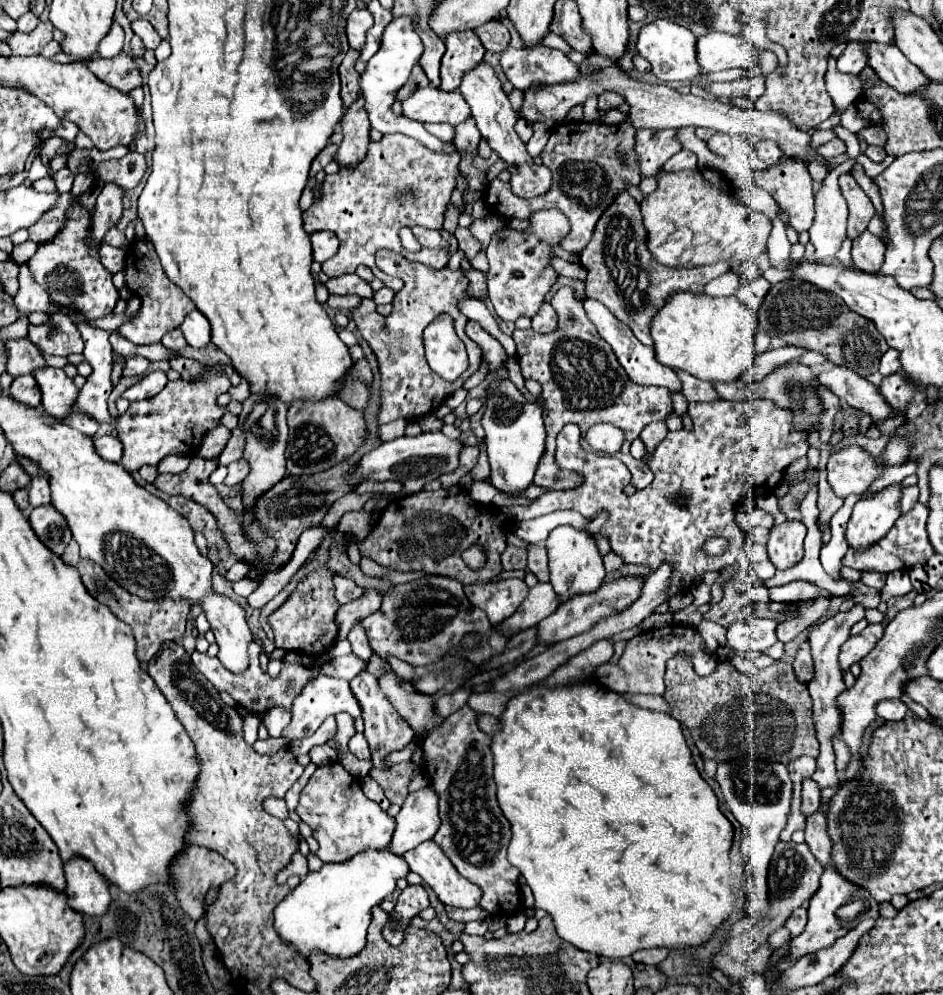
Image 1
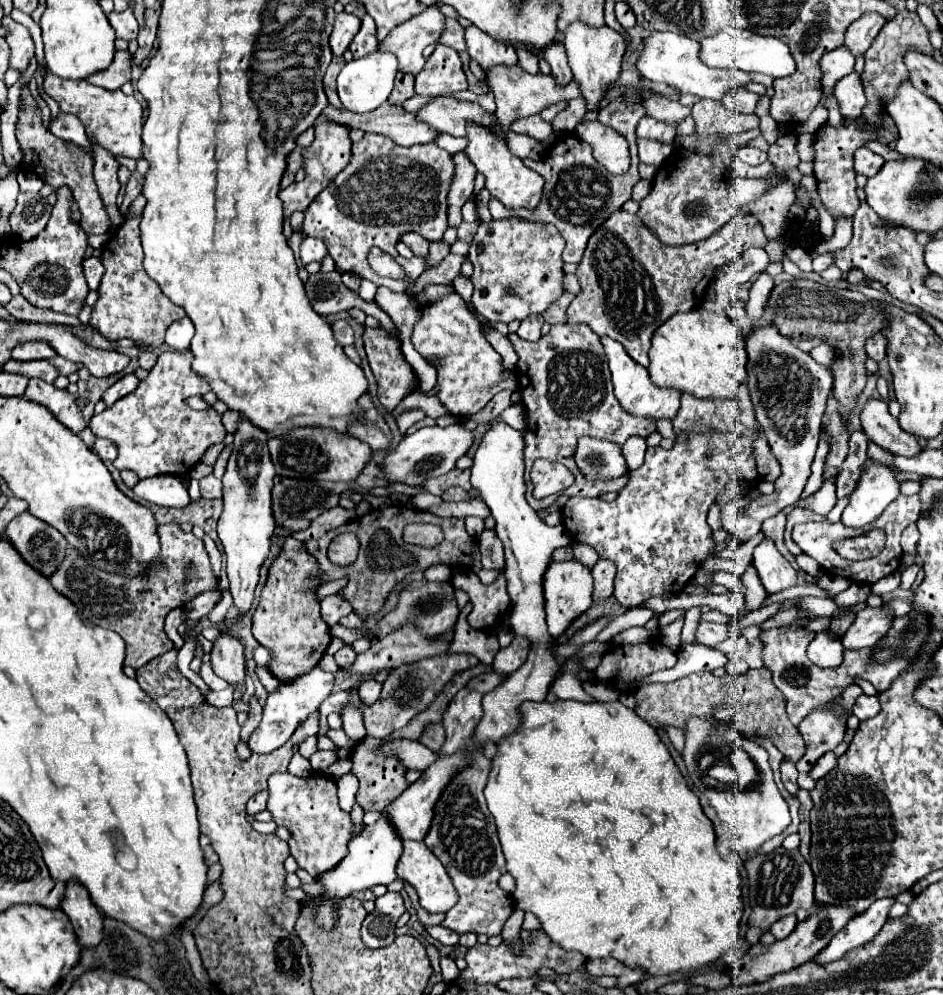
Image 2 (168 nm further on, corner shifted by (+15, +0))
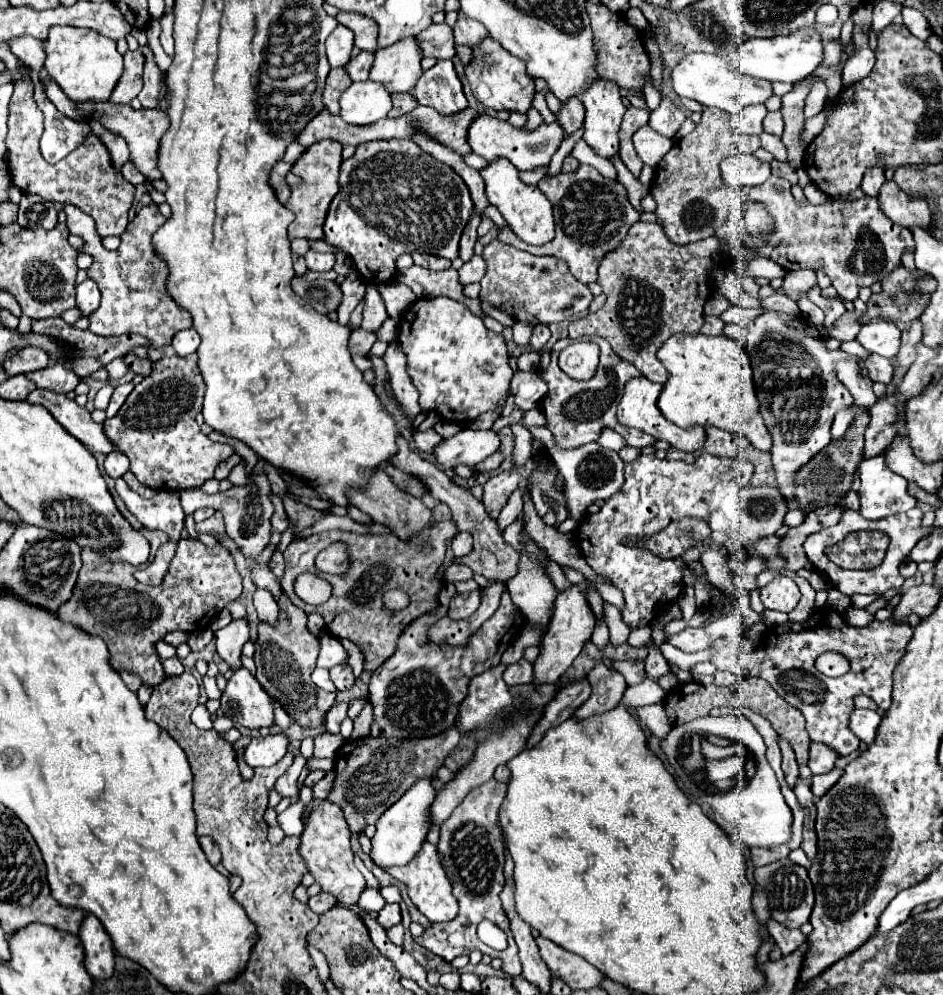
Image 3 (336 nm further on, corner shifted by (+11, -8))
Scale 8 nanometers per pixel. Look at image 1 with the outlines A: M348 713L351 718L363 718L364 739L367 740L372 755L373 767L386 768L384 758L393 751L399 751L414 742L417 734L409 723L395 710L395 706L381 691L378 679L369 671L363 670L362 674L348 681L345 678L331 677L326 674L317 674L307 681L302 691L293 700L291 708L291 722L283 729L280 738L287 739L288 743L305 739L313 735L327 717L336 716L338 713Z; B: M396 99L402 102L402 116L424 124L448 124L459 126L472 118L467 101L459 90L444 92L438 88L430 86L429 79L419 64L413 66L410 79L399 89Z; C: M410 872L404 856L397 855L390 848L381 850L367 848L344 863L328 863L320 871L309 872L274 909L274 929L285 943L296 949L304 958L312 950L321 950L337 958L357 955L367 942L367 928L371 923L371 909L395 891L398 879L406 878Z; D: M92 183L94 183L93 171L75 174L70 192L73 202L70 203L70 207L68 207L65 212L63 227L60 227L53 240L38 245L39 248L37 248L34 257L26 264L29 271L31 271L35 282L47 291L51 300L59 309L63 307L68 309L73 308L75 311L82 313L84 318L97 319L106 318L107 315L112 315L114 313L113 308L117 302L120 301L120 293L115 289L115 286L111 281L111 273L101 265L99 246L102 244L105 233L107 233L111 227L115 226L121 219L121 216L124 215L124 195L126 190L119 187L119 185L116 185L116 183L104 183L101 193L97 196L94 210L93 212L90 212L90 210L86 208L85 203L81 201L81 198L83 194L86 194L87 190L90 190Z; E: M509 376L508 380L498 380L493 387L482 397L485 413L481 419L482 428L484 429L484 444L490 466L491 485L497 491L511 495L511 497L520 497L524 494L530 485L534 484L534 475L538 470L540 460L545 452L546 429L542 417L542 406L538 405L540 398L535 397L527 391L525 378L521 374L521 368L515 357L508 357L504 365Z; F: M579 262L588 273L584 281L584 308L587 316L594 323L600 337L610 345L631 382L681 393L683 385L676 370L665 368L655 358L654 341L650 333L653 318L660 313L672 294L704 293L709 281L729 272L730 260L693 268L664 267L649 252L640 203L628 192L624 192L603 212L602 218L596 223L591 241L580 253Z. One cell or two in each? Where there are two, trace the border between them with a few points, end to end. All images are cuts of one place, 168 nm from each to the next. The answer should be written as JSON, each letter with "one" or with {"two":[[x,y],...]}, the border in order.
{"A":{"two":[[348,682],[354,699],[362,716]]},"B":{"two":[[430,86],[415,89],[402,102]]},"C":"one","D":{"two":[[92,212],[88,240],[99,244]]},"E":{"two":[[508,380],[528,401],[537,404]]},"F":{"two":[[586,300],[593,299],[600,302],[641,342],[653,347]]}}

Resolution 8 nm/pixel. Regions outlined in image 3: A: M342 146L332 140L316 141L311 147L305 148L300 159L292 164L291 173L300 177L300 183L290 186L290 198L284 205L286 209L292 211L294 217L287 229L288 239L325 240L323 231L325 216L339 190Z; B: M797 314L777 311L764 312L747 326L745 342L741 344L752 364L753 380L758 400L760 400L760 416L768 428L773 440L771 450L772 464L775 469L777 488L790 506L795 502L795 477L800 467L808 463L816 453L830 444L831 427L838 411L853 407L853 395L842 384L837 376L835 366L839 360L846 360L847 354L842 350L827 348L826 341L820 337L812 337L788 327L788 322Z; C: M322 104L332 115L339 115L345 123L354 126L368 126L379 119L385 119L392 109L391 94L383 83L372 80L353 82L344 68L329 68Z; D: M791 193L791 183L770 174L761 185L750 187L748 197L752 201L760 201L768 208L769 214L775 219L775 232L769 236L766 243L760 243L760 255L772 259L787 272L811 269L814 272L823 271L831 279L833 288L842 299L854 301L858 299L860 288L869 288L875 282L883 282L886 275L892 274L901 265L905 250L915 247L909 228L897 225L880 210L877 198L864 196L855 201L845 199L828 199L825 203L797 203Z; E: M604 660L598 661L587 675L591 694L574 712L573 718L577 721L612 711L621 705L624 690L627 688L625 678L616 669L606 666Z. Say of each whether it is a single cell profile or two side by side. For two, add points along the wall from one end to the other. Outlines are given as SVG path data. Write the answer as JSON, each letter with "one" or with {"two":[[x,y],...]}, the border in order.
{"A":"one","B":"one","C":{"two":[[352,81],[339,96],[339,114]]},"D":"one","E":"one"}

